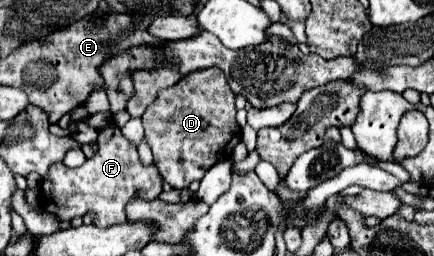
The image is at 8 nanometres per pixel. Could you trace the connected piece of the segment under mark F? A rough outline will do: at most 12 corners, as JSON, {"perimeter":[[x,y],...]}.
{"perimeter":[[112,120],[78,168],[50,166],[40,206],[68,222],[124,222],[126,202],[162,192],[158,168]]}

